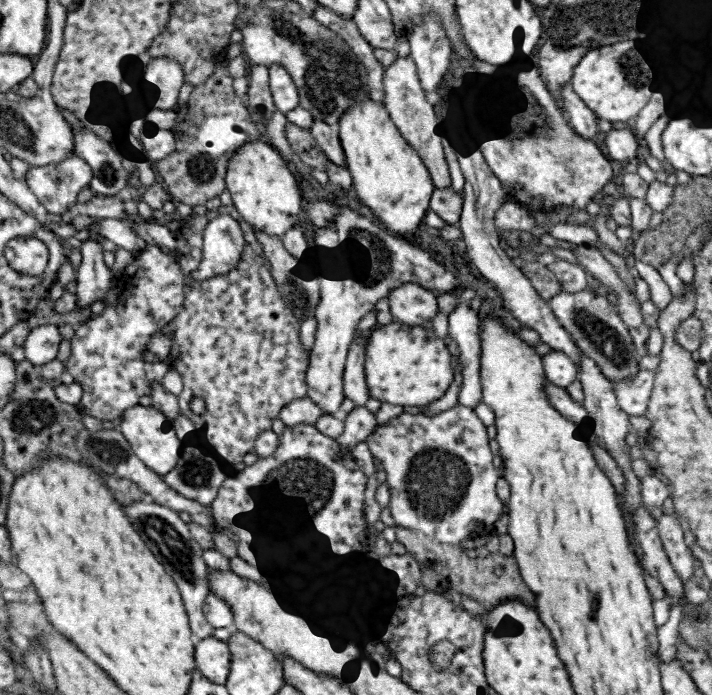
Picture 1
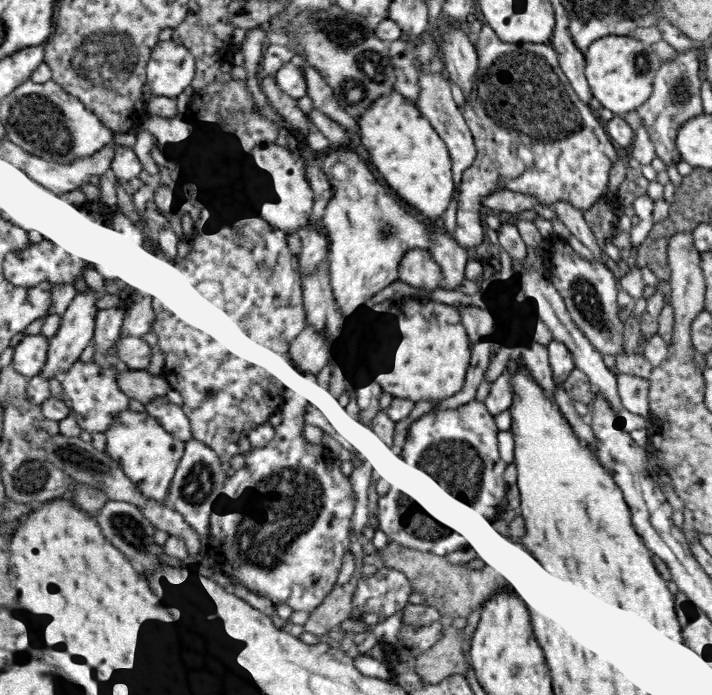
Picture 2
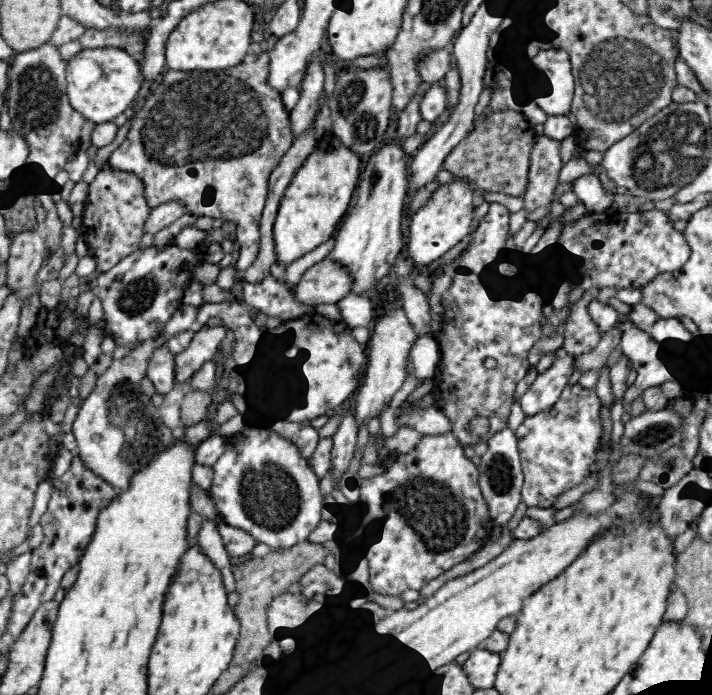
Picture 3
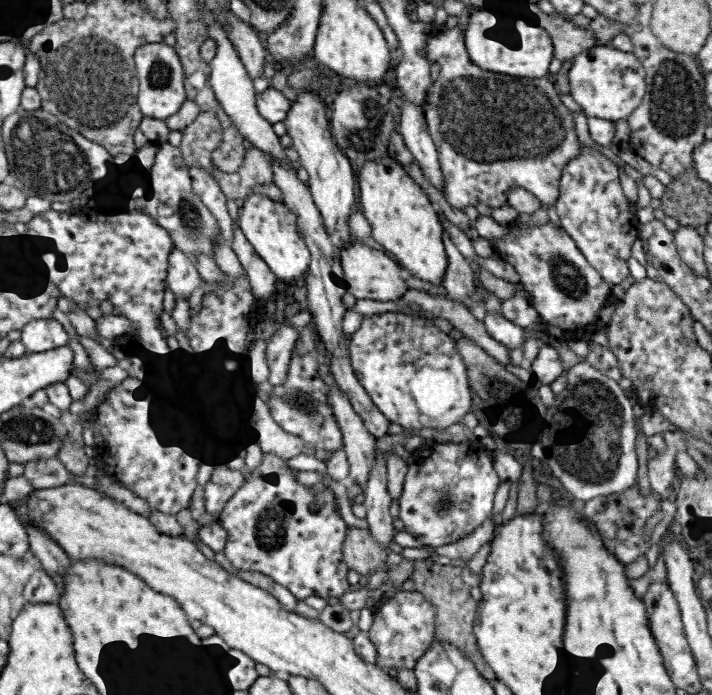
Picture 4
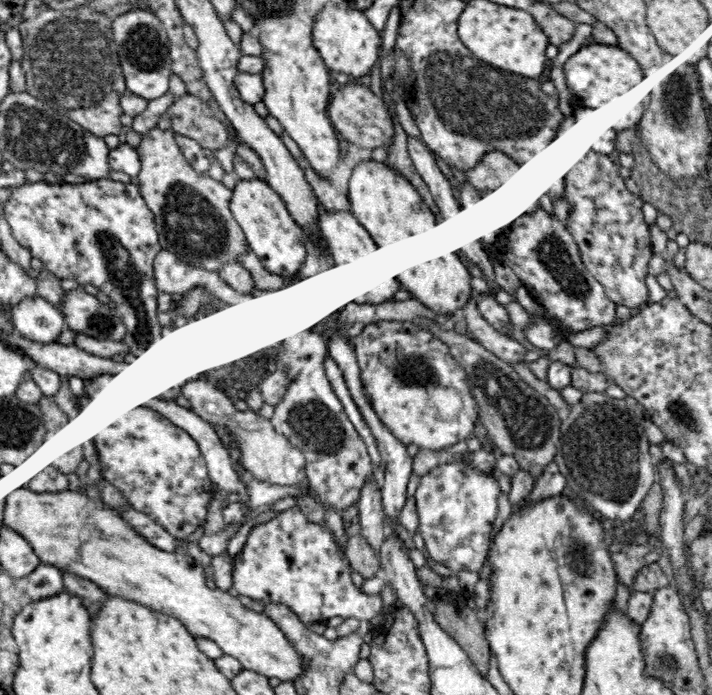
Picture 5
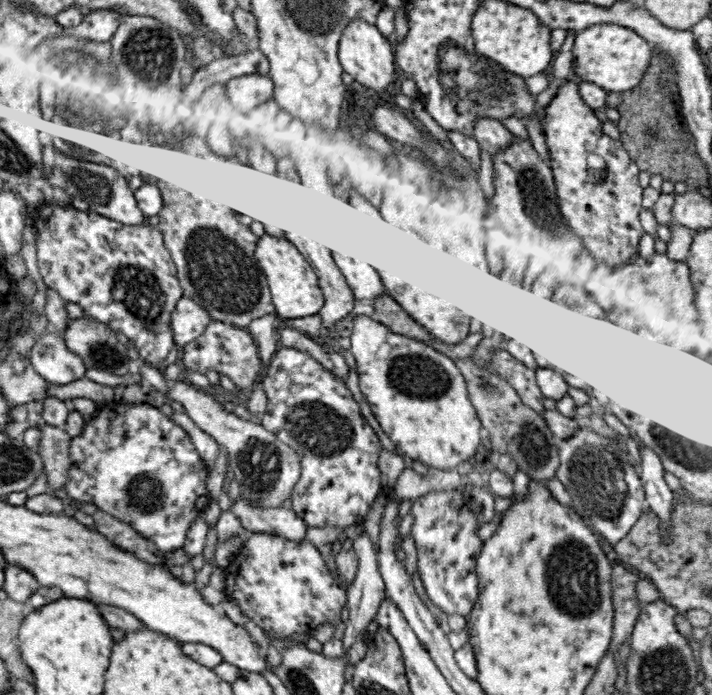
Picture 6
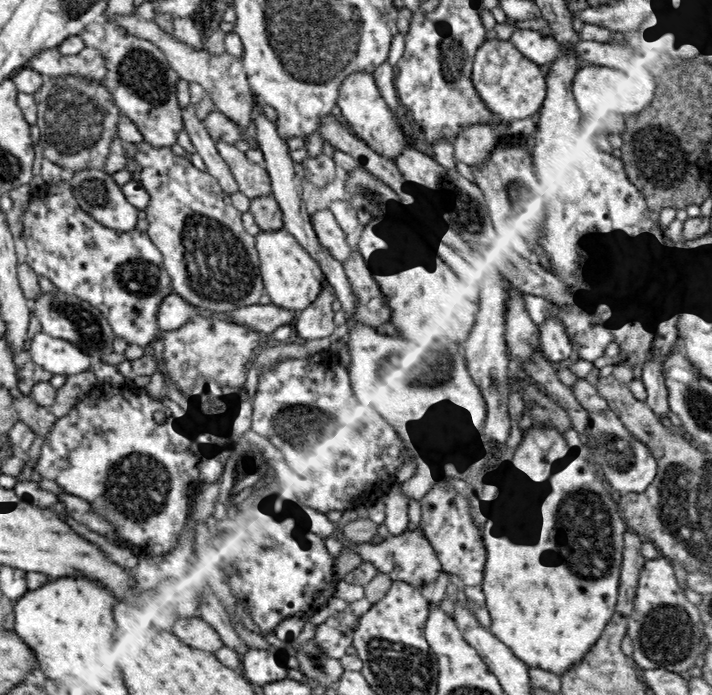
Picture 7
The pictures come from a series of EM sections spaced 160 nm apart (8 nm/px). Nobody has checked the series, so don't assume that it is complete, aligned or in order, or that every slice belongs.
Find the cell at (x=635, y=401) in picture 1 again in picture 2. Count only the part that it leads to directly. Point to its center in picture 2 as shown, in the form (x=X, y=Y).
(x=633, y=391)

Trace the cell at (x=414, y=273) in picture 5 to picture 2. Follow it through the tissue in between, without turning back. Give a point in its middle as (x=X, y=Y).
(x=413, y=160)

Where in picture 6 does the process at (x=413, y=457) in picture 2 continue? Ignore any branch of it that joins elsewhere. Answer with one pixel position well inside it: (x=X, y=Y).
(x=444, y=531)

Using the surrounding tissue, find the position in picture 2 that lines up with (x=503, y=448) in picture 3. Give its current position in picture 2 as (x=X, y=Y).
(x=203, y=455)

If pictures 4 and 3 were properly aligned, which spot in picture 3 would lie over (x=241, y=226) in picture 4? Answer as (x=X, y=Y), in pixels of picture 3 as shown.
(x=470, y=226)

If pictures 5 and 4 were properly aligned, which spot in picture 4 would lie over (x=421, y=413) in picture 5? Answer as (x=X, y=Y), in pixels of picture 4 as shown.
(x=416, y=405)

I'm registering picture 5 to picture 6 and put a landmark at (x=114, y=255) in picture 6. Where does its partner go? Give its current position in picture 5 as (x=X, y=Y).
(x=92, y=218)

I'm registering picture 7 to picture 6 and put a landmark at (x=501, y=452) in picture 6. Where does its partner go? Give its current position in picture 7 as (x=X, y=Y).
(x=504, y=423)

